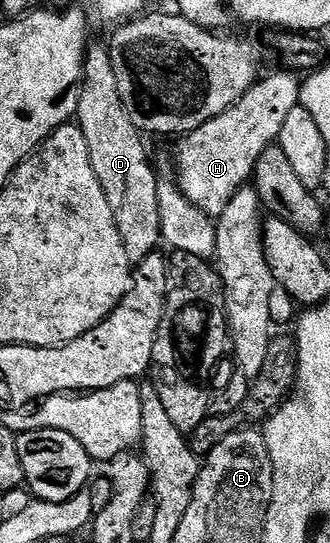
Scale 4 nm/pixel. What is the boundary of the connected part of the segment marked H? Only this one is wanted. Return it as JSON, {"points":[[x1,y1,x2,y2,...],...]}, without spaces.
{"points":[[280,71,266,80,265,77,258,79,239,102,223,110,223,114,203,122,203,126,178,143,182,143,177,148,180,189,203,214,216,218,227,210,229,199,250,183,253,168,263,150,280,137,287,114,299,107,302,81,296,80,292,71]]}

